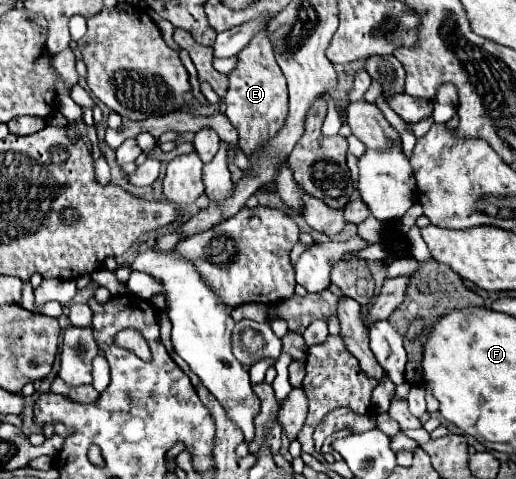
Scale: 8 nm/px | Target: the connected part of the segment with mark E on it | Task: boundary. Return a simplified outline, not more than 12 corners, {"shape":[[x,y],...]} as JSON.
{"shape":[[266,31],[238,53],[224,95],[240,149],[274,137],[286,79]]}

